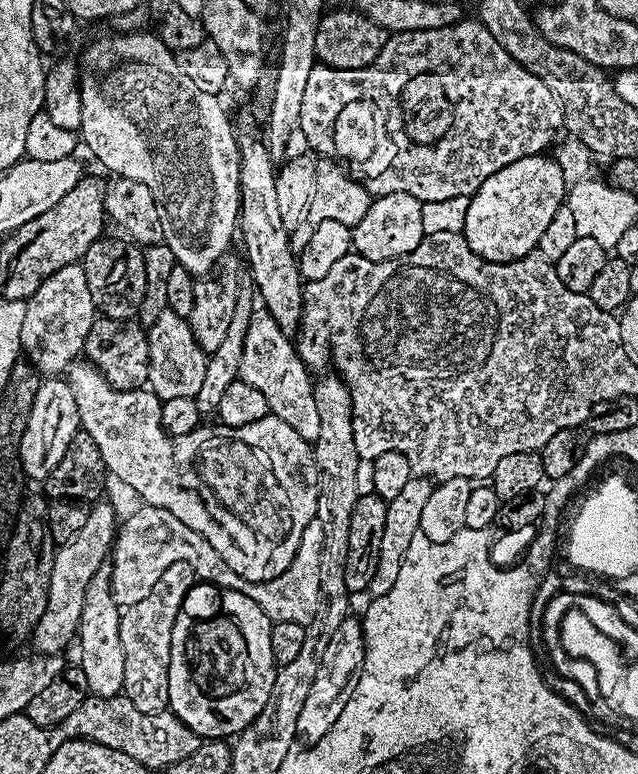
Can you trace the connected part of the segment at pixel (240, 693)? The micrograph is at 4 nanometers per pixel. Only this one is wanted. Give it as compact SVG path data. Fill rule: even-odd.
M197 582L186 594L178 610L172 635L172 661L170 677L188 675L206 695L208 704L192 704L182 718L202 738L232 738L244 731L262 714L266 702L276 685L278 665L272 649L272 625L268 615L246 594L238 590L221 588L211 582Z

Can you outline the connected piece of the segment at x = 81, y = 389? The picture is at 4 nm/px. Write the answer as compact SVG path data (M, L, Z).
M77 359L69 366L66 379L70 390L74 394L74 402L78 402L78 414L80 415L80 427L83 431L98 442L98 450L102 450L105 469L112 472L128 488L133 488L141 496L145 505L162 510L170 510L174 518L186 522L186 526L192 528L194 516L196 522L200 522L200 516L204 514L204 500L216 500L214 492L228 492L222 500L226 504L234 506L254 528L260 528L262 534L266 534L266 540L276 544L262 544L262 560L270 562L274 566L254 566L250 564L250 572L240 575L247 580L266 582L278 578L288 569L290 562L294 562L294 554L302 542L302 532L310 522L316 519L316 507L320 497L320 467L316 465L316 453L309 441L303 440L298 431L291 429L284 421L280 421L274 415L268 415L258 422L250 422L250 426L238 426L237 428L207 428L201 426L190 434L171 436L162 426L160 407L162 401L147 387L122 390L116 388L102 373L87 359Z

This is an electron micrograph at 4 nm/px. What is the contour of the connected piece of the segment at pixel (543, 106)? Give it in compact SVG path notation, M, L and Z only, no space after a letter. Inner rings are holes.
M463 18L441 29L389 35L374 62L356 70L338 70L318 62L311 68L306 82L299 120L301 133L304 132L317 155L348 166L354 160L366 160L362 164L362 182L372 195L408 193L420 203L471 197L490 174L498 174L502 166L510 166L518 158L547 153L556 135L565 131L564 111L554 94L530 70L514 62L498 46L494 34L476 18ZM380 130L394 134L396 146L406 150L380 150ZM360 138L378 146L366 148L368 152L356 152L354 144Z

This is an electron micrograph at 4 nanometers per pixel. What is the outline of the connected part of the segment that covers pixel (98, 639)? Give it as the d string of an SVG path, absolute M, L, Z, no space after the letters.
M100 571L86 590L86 606L82 610L78 645L78 667L86 674L88 691L93 697L119 696L124 690L126 678L126 654L120 637L121 605L112 597L112 582L107 571Z

